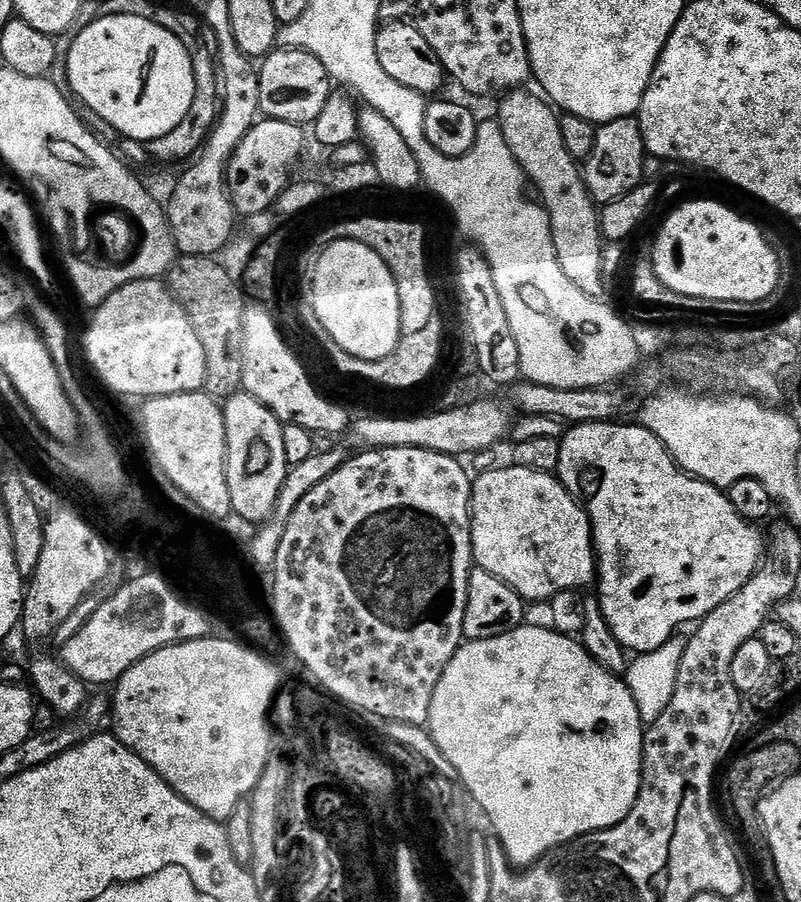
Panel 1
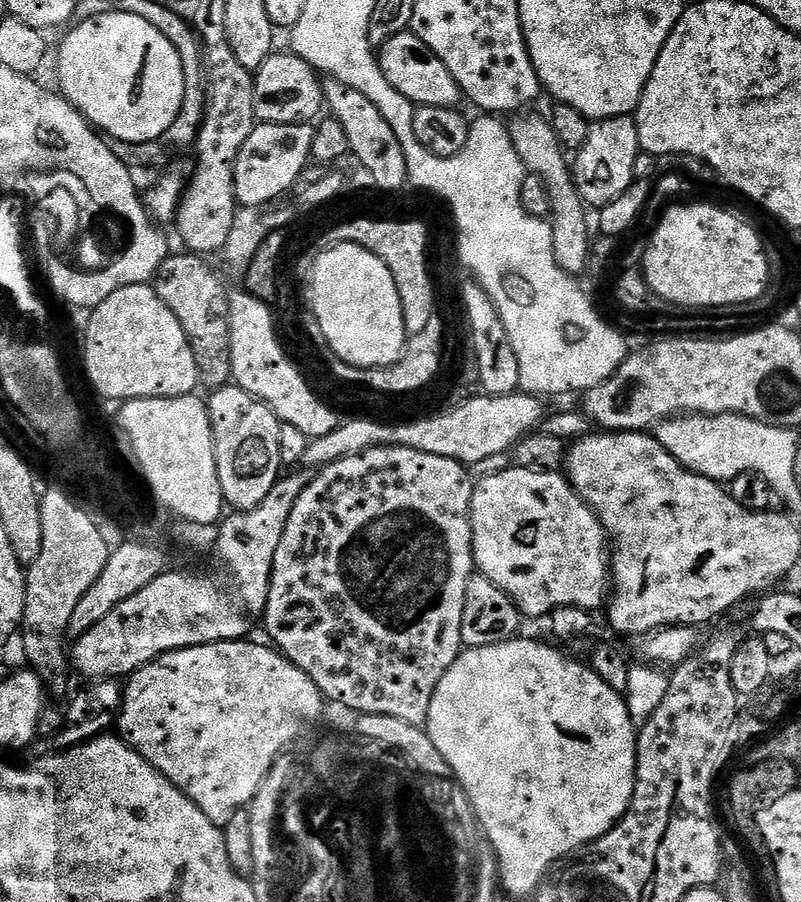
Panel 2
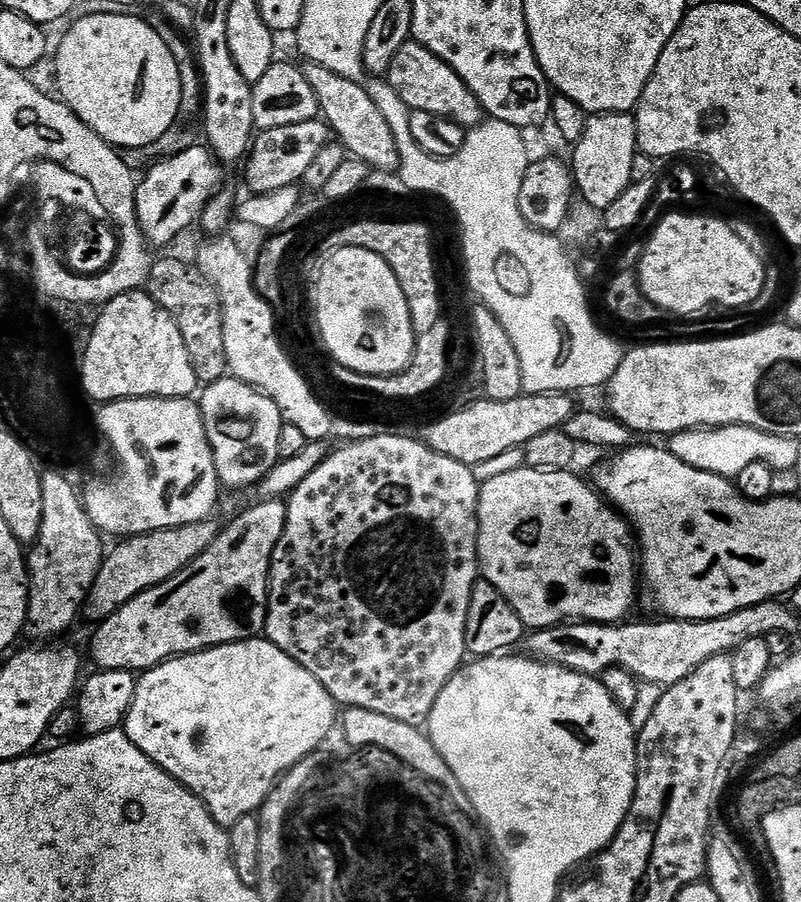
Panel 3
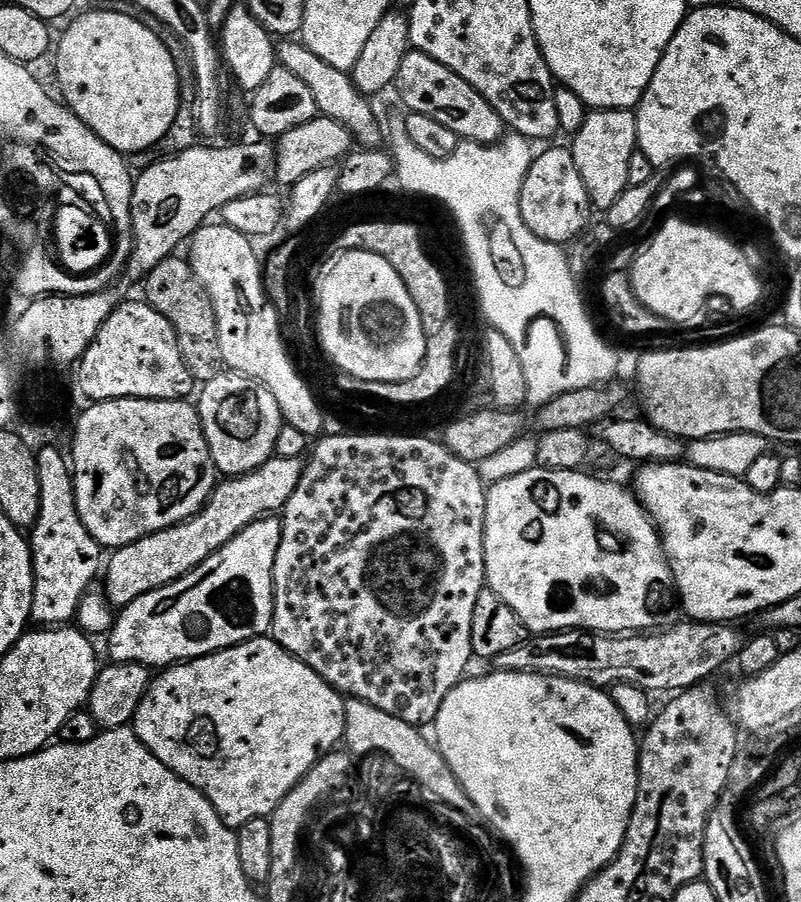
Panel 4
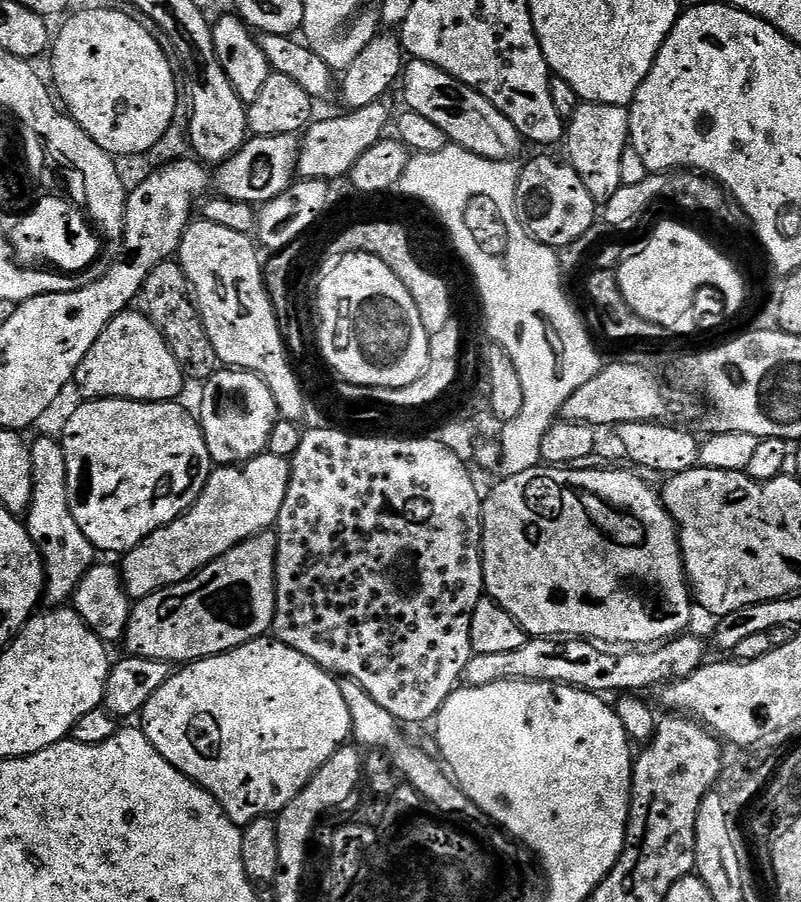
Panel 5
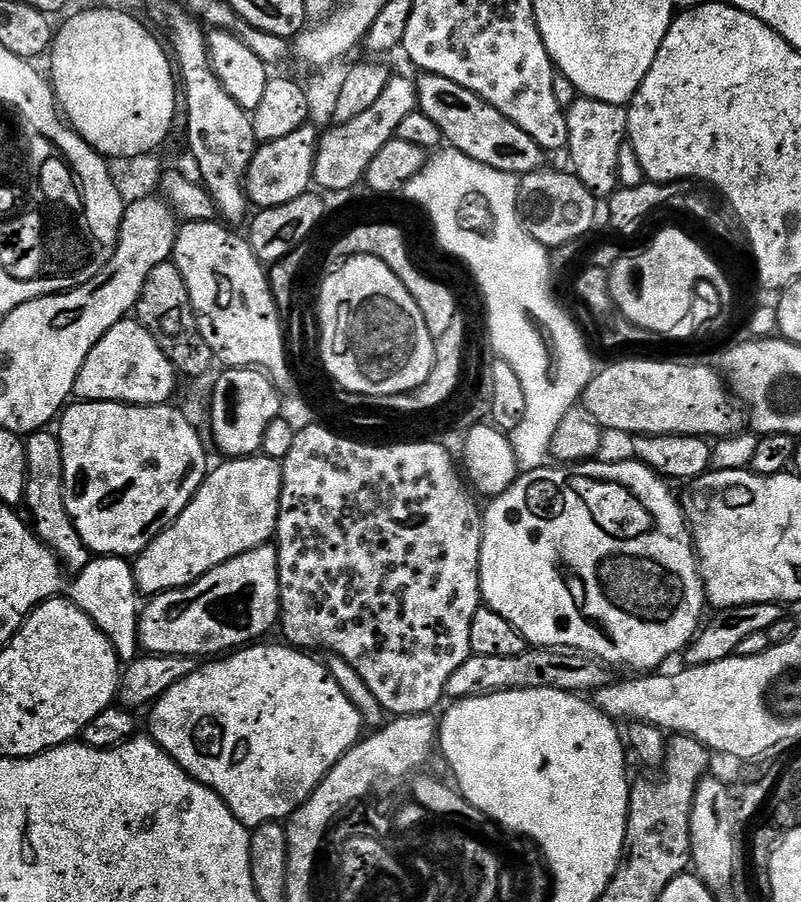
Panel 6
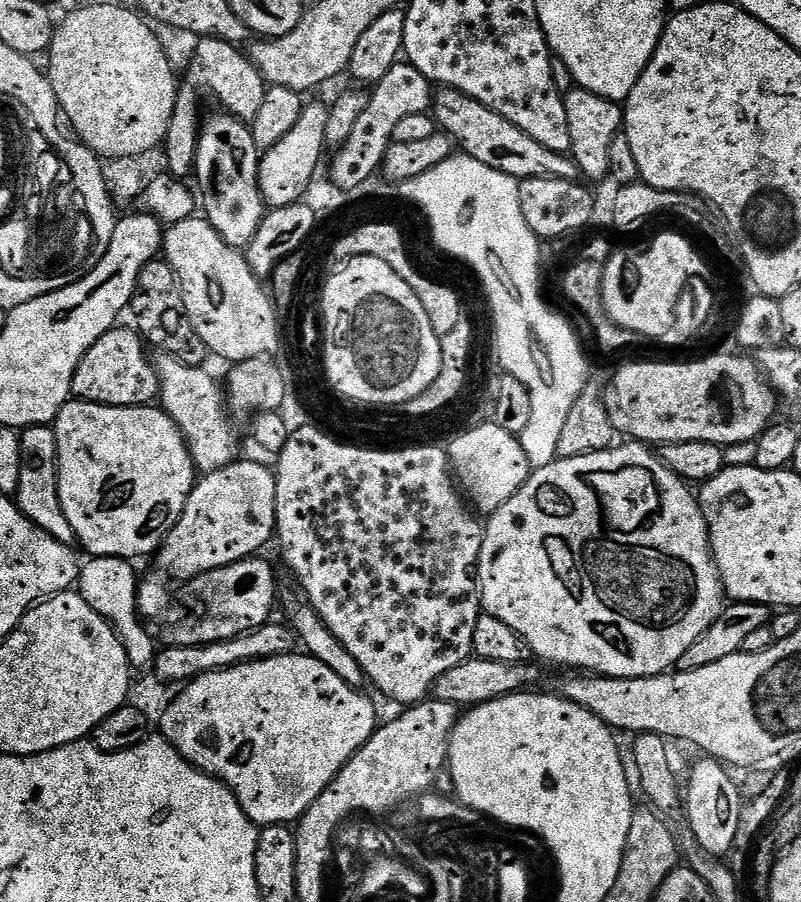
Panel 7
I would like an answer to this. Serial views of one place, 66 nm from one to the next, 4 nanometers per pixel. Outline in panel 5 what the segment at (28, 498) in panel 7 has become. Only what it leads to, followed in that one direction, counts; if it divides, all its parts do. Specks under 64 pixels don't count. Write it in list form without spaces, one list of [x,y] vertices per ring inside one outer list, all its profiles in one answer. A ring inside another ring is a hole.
[[[40,436],[36,441],[31,441],[30,447],[30,462],[34,466],[34,494],[26,513],[26,527],[44,559],[43,603],[64,606],[73,599],[83,576],[97,563],[98,550],[89,542],[86,534],[82,534],[78,522],[74,522],[74,514],[70,514],[63,443],[57,437],[55,440],[52,436]]]

